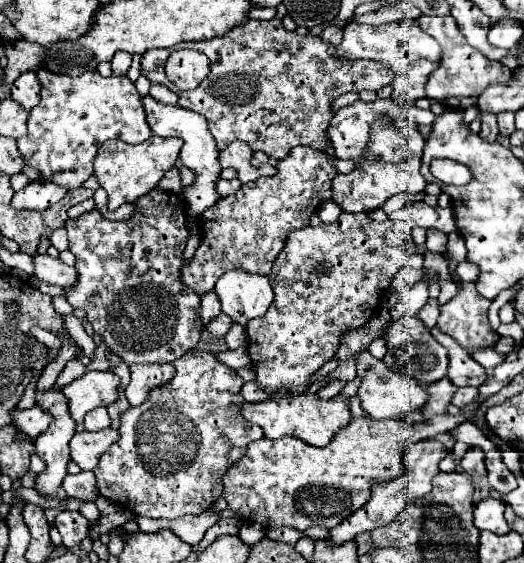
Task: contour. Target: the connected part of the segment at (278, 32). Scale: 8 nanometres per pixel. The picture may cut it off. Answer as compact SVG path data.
M279 18L273 20L249 20L233 30L229 30L225 36L217 36L213 40L205 42L187 42L185 48L193 48L203 52L211 60L211 72L209 76L197 86L195 90L179 90L165 74L165 62L171 52L183 50L181 44L175 44L173 48L163 50L151 50L143 54L141 70L147 72L151 82L167 84L177 96L179 106L189 108L193 112L199 112L209 122L209 132L213 134L217 142L217 150L225 150L233 140L243 140L251 146L251 150L261 150L267 156L273 156L277 160L283 160L289 150L297 144L313 146L317 150L323 150L327 144L327 126L331 120L331 102L333 98L339 98L345 92L361 92L361 90L381 90L385 86L391 86L393 82L393 70L385 62L375 60L345 60L337 58L335 46L331 42L321 40L319 36L301 36L297 32L285 30Z

